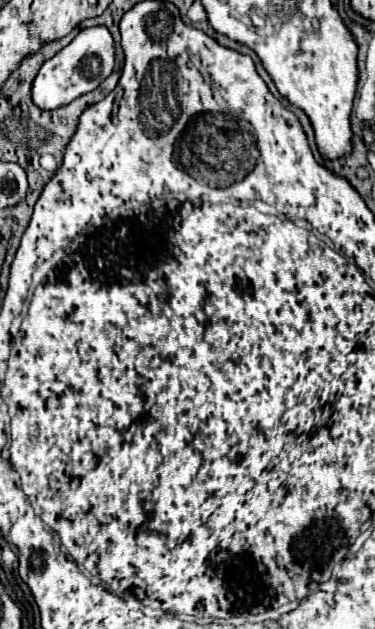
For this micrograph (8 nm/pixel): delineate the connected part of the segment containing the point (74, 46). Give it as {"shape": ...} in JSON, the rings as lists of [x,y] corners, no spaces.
{"shape":[[[94,26],[82,30],[66,48],[54,58],[46,60],[32,82],[32,102],[40,110],[56,110],[78,96],[96,90],[114,70],[114,40],[106,26]]]}

